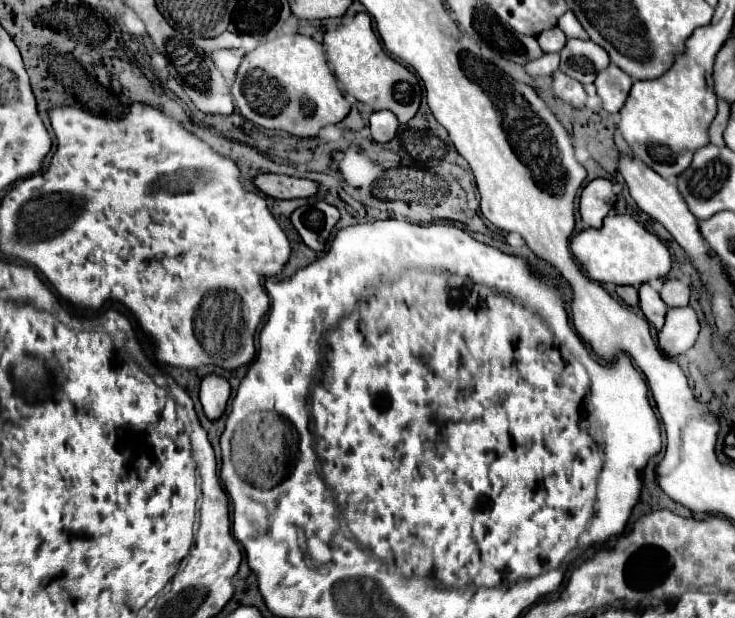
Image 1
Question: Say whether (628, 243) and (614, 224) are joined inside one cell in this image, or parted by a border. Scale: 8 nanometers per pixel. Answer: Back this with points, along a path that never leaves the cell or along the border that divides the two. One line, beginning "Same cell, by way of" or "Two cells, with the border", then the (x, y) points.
Same cell, by way of (628, 241)

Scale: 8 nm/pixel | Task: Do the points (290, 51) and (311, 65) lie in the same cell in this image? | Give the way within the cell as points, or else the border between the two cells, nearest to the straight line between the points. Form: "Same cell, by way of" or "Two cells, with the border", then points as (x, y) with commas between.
Same cell, by way of (301, 57)

